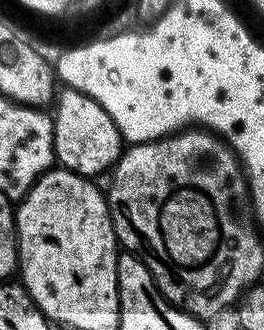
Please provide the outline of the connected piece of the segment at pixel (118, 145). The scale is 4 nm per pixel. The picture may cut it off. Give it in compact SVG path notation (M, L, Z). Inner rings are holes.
M66 87L58 90L53 101L53 120L55 160L62 168L69 169L72 173L95 179L98 173L106 174L123 153L125 148L123 136L121 131L117 131L113 119L109 119L105 107L101 107L101 103L89 99L89 95L81 91Z

